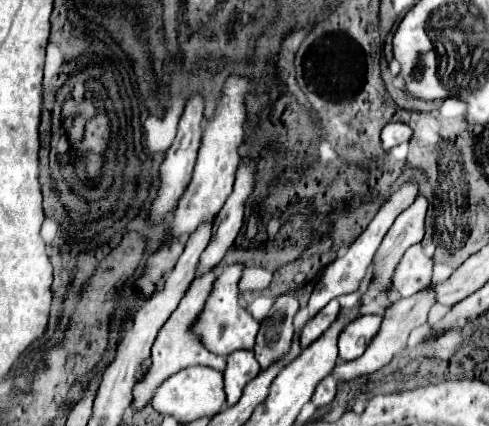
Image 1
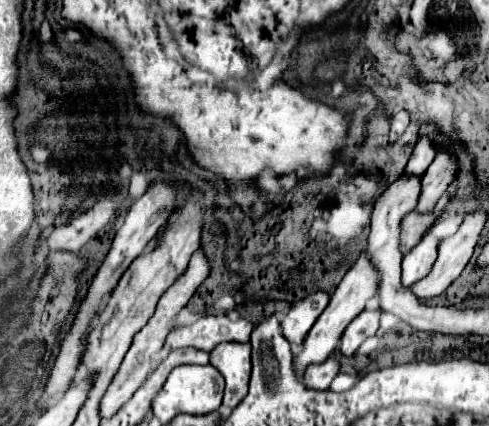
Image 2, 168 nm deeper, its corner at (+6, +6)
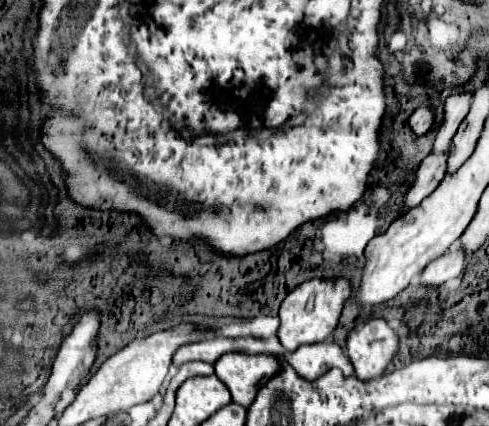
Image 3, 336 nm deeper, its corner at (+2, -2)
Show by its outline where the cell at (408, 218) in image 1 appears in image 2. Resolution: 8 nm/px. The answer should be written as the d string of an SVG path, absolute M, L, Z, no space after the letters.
M446 152L436 154L434 162L428 166L428 170L422 176L422 192L416 206L420 214L426 214L436 206L438 198L452 184L456 170L458 170L458 162L450 154Z

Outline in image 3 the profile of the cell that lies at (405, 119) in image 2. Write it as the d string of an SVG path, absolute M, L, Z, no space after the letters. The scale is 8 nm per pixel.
M418 108L412 116L410 116L410 126L412 126L412 130L418 134L418 136L422 136L422 134L426 134L430 128L432 128L432 124L434 124L434 112L430 110L430 108Z

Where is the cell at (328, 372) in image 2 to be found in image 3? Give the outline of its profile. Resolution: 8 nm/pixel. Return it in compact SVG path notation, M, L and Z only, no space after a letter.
M336 342L300 346L294 352L286 354L284 358L306 380L314 380L314 378L326 374L330 368L340 368L344 372L344 376L354 374L354 368L352 368L348 356Z

